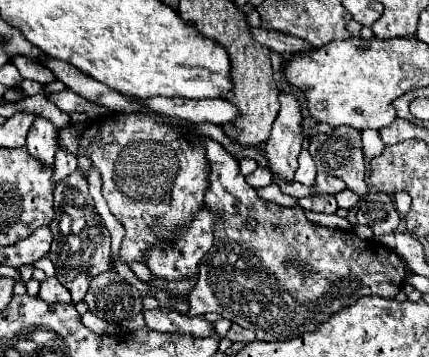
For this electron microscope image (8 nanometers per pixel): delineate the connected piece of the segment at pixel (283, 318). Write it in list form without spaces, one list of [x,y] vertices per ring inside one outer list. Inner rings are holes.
[[[202,137],[198,141],[206,147],[206,159],[210,165],[204,201],[208,207],[214,207],[214,211],[222,211],[224,219],[218,225],[218,231],[214,231],[214,247],[202,259],[198,283],[190,293],[188,315],[206,315],[216,311],[224,319],[254,331],[260,341],[288,341],[314,331],[316,325],[328,319],[328,315],[356,303],[362,295],[390,299],[400,293],[400,287],[410,273],[400,255],[376,239],[362,241],[354,233],[320,227],[306,217],[300,205],[282,207],[258,197],[256,189],[244,181],[238,161],[218,141],[210,137]],[[246,217],[254,217],[258,221],[254,231],[244,227]]]

